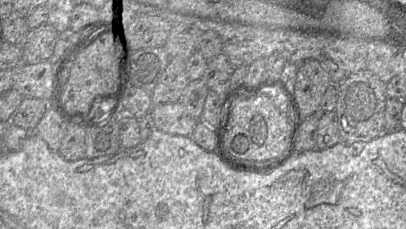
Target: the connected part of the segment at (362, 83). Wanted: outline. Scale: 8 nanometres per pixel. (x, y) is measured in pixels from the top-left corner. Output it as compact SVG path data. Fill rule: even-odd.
M364 70L348 76L336 85L335 113L338 117L341 143L370 142L387 132L385 130L385 107L388 99L386 84L371 71Z

